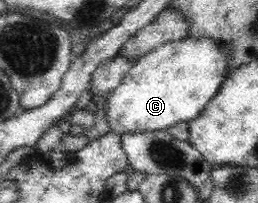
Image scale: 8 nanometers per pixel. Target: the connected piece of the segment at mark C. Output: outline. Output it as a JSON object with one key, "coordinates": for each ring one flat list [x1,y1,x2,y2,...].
{"coordinates":[[184,37,181,40,161,44,151,52,136,59,135,64,125,73,121,84,106,94,105,112,107,122,110,124,110,130,115,135,147,133,157,130,166,130,166,128,169,128,175,123,189,122,190,120,197,118,197,116,201,114,201,111,207,106,207,103,218,94,218,88,221,87,221,84,226,80,226,76,229,72,229,53,225,52,225,49,223,49,213,37]]}

